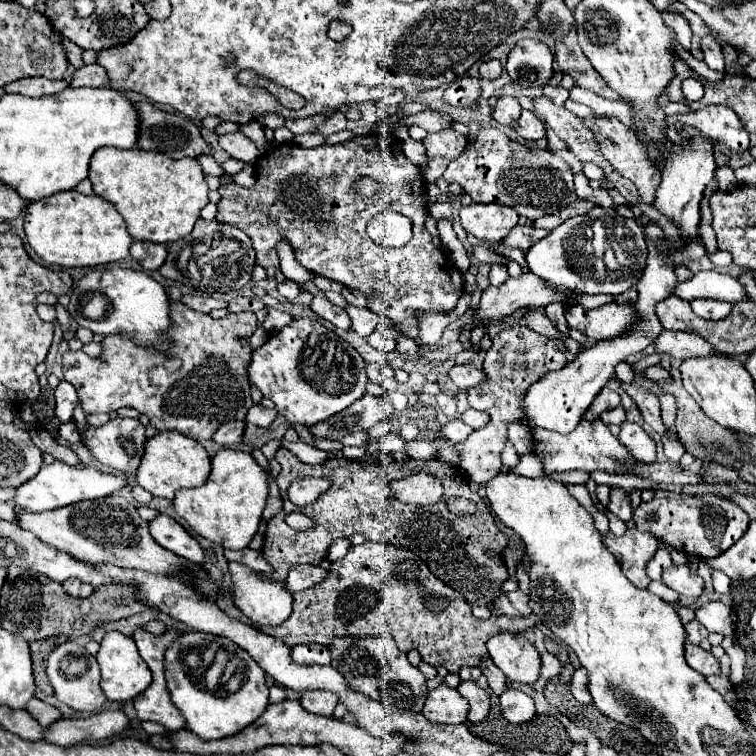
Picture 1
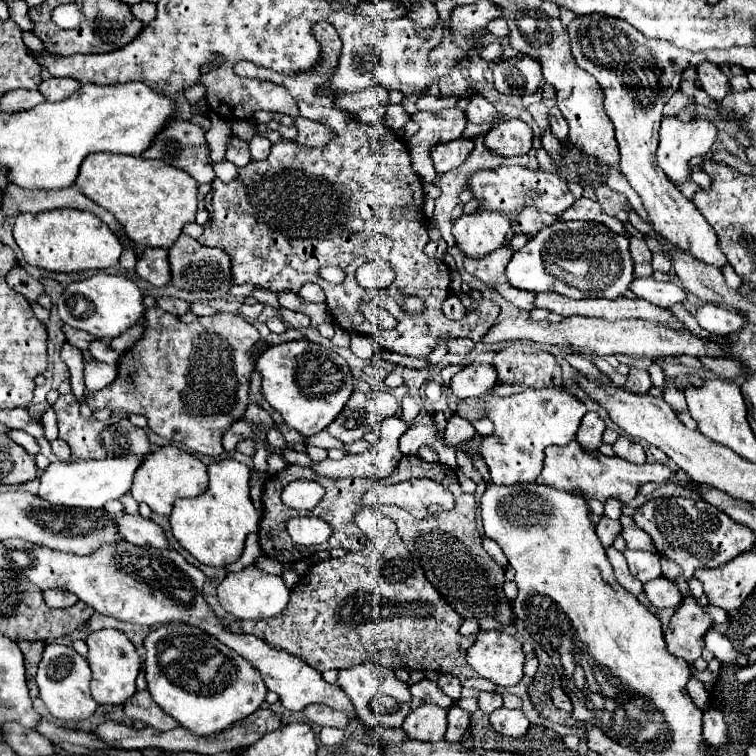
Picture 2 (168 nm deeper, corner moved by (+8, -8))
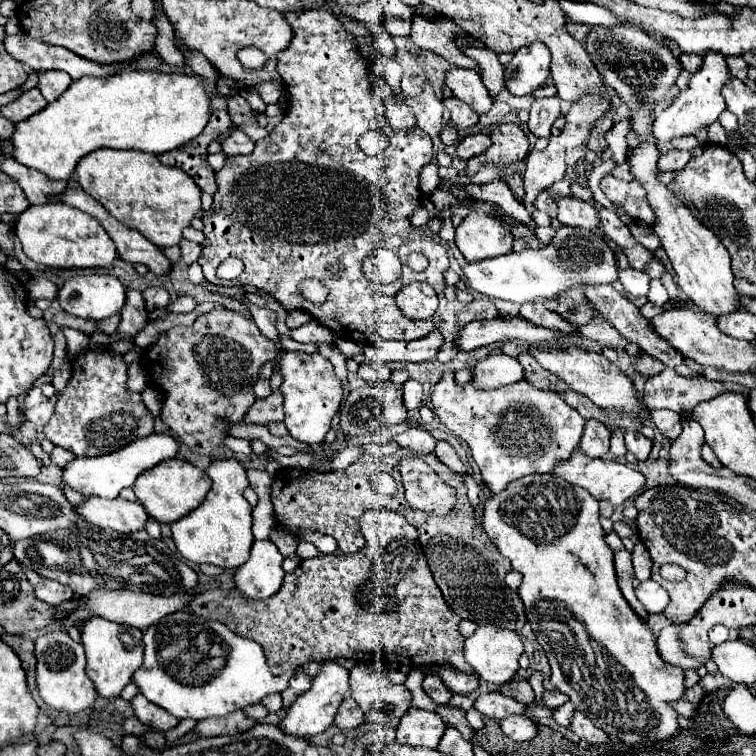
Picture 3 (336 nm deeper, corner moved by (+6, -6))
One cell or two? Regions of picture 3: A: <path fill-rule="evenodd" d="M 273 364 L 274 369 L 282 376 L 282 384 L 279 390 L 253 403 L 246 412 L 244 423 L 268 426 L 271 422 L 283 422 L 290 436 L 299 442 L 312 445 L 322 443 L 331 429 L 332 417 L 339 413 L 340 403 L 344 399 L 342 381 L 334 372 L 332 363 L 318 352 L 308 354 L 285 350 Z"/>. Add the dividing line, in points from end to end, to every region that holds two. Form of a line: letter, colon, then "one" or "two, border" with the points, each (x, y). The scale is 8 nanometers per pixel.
A: two, border (279, 390), (282, 395), (283, 421)

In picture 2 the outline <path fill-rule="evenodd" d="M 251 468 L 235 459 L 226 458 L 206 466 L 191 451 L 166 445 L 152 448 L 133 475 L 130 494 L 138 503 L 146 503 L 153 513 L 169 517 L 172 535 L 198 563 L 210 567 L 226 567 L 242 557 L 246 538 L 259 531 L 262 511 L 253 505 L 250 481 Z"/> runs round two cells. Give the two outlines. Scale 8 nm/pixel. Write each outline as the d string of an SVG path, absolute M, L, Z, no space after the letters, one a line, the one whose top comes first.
M166 445L152 448L133 475L130 494L138 503L146 503L153 513L169 517L176 500L194 499L201 496L209 486L207 466L191 451Z
M226 458L208 465L207 473L209 476L208 490L194 499L175 501L169 516L170 527L172 527L171 533L180 546L184 547L198 563L210 567L226 567L226 565L235 563L242 557L248 535L259 531L262 511L255 507L252 502L250 492L252 470L247 465L239 463L235 459Z

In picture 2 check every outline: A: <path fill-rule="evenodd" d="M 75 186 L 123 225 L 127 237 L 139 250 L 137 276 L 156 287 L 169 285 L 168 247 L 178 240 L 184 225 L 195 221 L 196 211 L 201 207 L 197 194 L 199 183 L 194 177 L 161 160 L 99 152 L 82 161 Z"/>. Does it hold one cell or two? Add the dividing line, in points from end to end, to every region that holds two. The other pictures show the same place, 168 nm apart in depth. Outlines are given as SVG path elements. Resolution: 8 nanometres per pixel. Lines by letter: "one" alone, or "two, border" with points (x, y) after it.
A: two, border (167, 247), (148, 246), (139, 251)

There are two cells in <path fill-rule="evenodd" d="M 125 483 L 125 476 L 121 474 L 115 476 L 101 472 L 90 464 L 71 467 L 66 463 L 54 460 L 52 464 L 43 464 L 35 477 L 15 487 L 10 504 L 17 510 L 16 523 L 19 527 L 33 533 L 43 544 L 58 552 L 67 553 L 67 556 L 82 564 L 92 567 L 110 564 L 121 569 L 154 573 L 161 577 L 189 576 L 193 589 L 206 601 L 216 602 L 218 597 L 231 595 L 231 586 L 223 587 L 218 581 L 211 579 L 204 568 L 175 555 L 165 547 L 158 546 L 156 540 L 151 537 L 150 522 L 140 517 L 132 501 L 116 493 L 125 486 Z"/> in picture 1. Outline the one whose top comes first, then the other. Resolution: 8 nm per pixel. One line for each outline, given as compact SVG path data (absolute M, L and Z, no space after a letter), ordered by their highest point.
M54 460L52 464L43 464L35 477L26 481L23 485L15 487L15 493L10 500L11 506L17 511L40 513L53 509L60 509L79 503L79 501L93 500L113 495L125 486L125 476L101 472L97 467L86 464L71 467L66 463Z
M117 493L93 500L79 501L60 509L32 513L17 511L16 523L38 537L43 544L58 552L80 561L82 564L96 567L113 565L121 569L140 570L161 577L189 576L191 586L206 601L216 602L218 597L231 595L231 586L225 588L211 579L204 568L189 562L178 555L158 546L151 537L150 522L142 519L132 501Z

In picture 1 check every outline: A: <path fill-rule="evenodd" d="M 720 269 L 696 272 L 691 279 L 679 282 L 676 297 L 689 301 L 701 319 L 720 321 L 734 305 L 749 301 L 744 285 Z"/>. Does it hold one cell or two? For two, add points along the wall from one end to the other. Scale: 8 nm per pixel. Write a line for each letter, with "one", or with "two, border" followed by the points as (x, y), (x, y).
A: two, border (689, 301), (701, 297), (714, 298), (725, 301), (732, 306)

